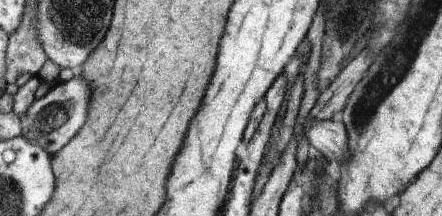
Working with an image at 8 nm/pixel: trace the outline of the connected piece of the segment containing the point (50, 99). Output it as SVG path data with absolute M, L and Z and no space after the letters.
M77 74L71 81L58 82L45 96L31 104L27 118L20 119L21 136L38 143L39 147L44 147L51 155L56 154L67 146L67 143L77 135L77 131L85 125L89 103L91 103L91 87Z

